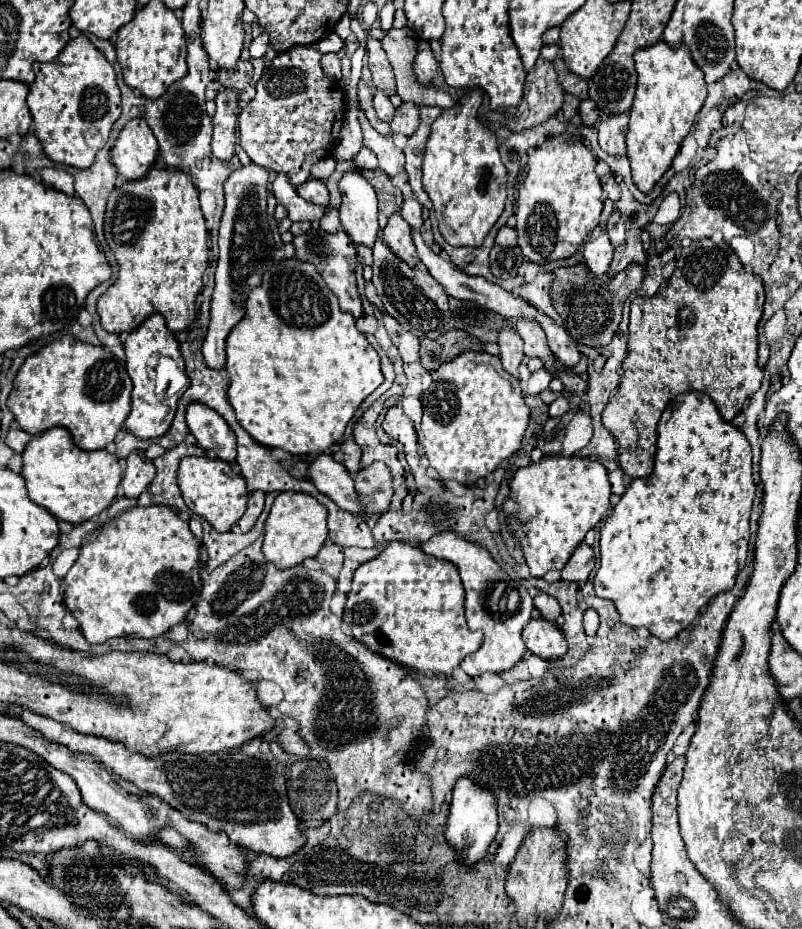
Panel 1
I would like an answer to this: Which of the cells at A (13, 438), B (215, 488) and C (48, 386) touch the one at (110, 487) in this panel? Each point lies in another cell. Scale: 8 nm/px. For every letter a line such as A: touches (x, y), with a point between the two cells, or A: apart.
A: touches (26, 444)
B: apart
C: touches (70, 437)

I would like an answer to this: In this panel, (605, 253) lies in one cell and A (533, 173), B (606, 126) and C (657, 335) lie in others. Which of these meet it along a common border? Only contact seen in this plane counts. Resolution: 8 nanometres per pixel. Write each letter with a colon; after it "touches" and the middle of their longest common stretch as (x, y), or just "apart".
A: touches (587, 237)
B: apart
C: apart

